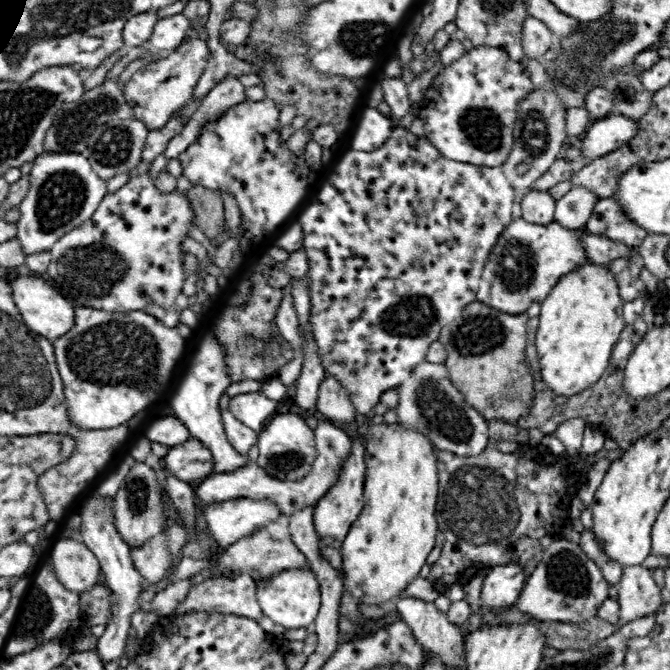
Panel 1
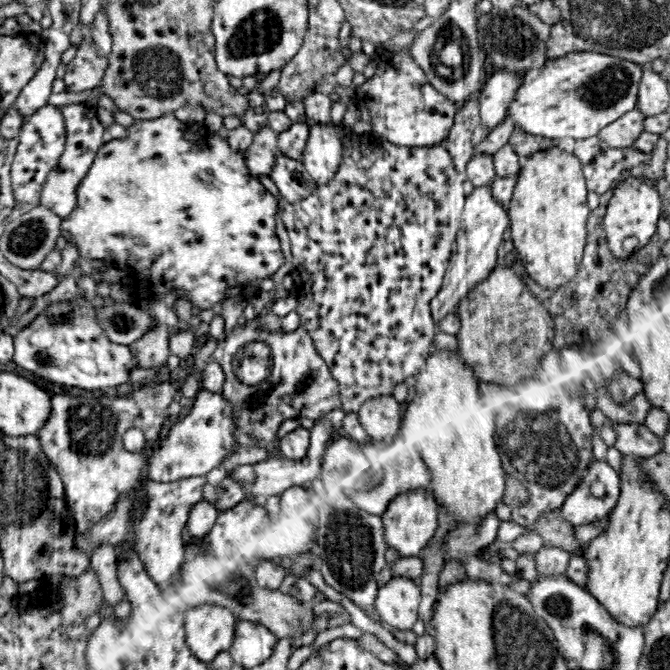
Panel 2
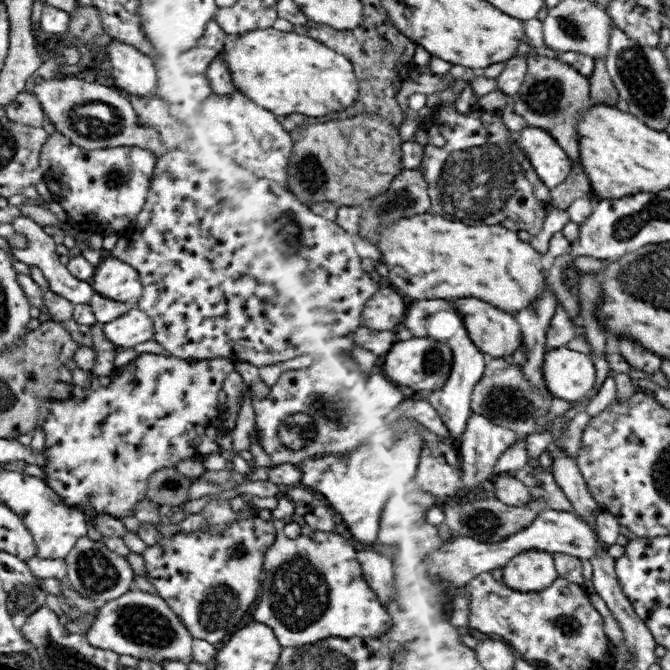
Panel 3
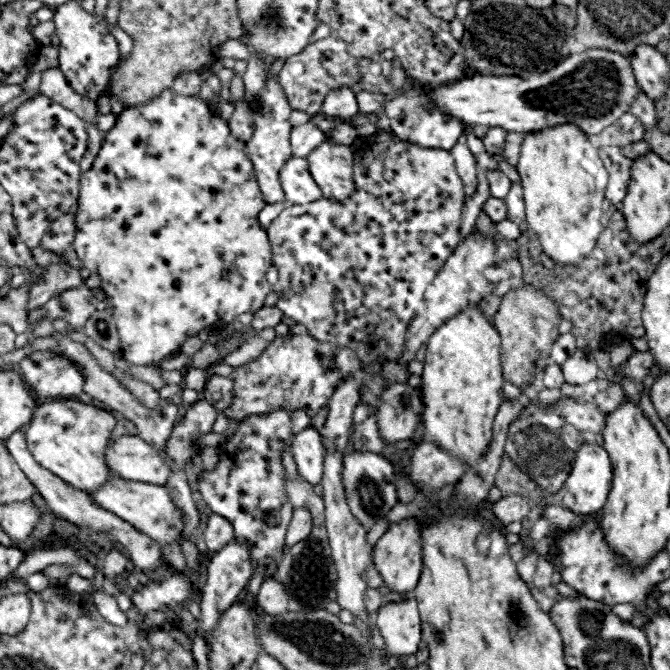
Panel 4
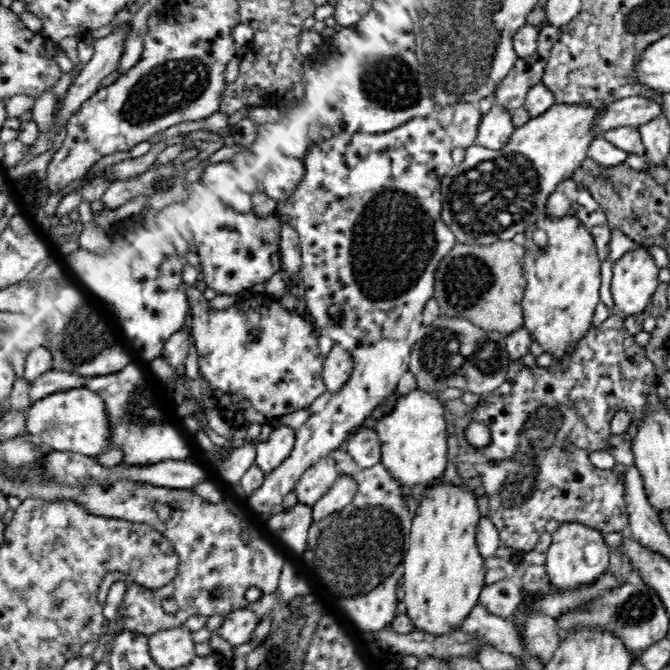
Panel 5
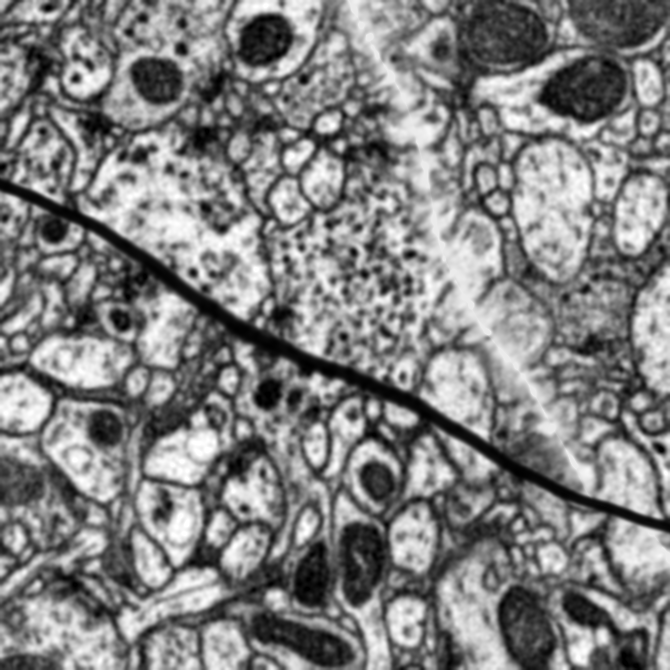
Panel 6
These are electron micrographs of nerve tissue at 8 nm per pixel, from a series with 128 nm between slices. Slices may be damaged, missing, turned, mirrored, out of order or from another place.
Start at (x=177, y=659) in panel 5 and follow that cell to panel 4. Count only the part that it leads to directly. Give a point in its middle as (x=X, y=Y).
(x=231, y=649)

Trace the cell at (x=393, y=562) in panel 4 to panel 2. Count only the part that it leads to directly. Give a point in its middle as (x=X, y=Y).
(x=408, y=525)

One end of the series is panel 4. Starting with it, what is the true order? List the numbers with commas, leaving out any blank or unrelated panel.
4, 6, 2, 3, 1, 5

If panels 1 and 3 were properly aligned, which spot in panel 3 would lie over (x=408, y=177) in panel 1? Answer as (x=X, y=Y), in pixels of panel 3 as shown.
(x=158, y=250)

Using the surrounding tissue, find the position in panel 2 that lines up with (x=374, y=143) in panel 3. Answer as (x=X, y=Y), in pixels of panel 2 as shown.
(x=519, y=342)

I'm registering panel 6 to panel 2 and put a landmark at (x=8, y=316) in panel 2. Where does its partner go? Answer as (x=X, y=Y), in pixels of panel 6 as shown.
(x=27, y=314)

